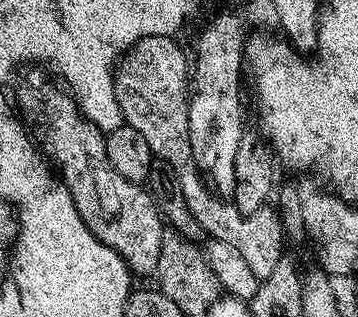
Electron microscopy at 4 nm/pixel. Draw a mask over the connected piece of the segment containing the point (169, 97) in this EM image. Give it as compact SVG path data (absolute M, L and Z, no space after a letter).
M173 36L145 37L119 60L114 71L114 90L122 120L136 127L136 131L144 135L155 158L161 164L163 161L170 165L171 171L178 176L182 201L194 216L195 223L208 233L209 238L235 247L247 260L252 273L262 280L276 269L285 252L286 232L281 216L273 208L265 207L251 217L245 217L233 203L226 202L225 205L216 194L210 193L211 186L207 178L198 172L198 164L194 161L188 131L188 53L186 57L185 51L174 40Z

